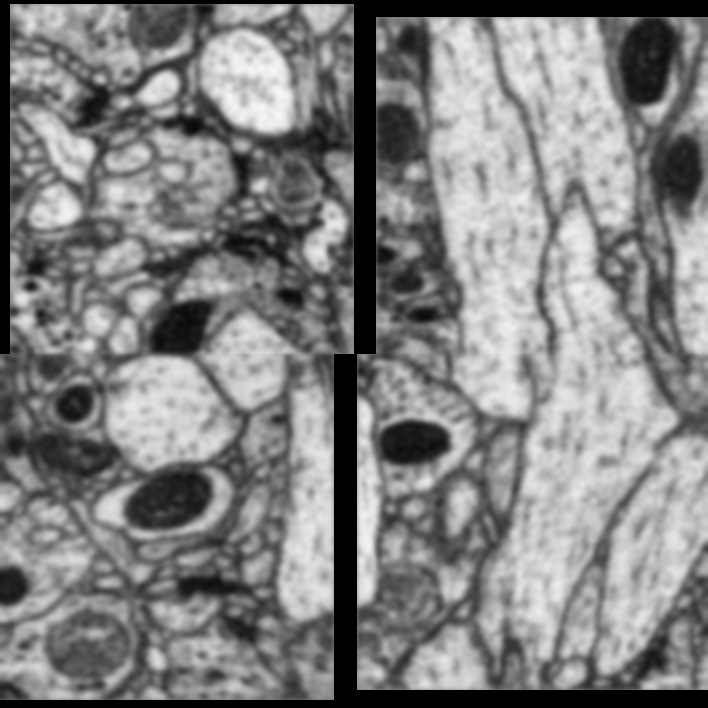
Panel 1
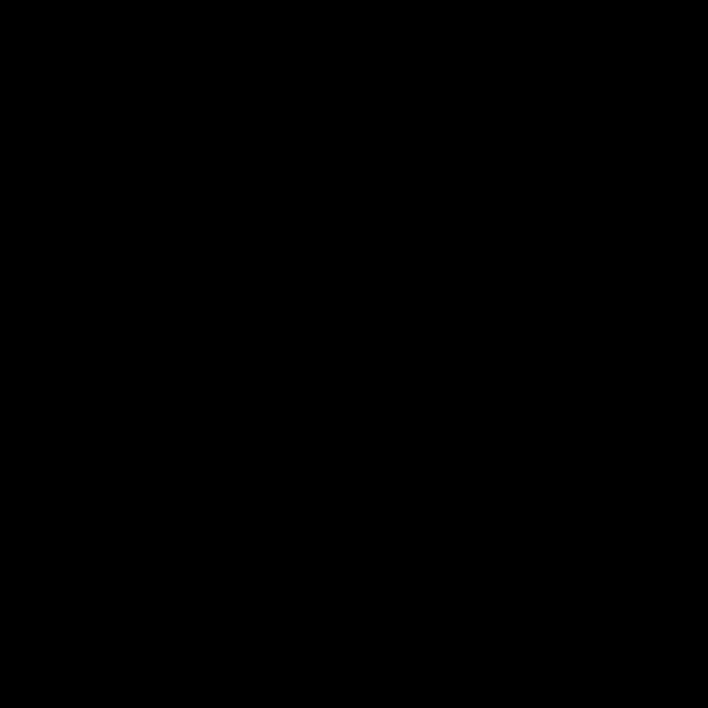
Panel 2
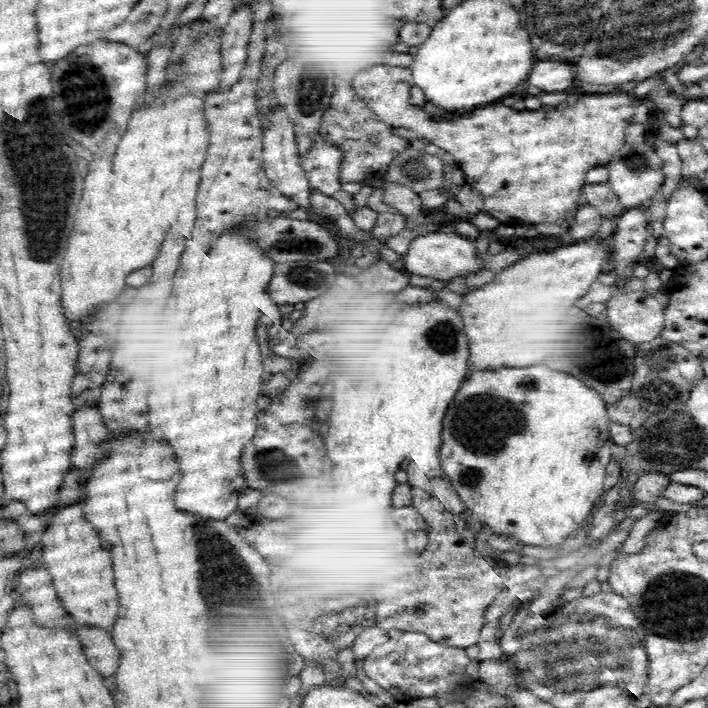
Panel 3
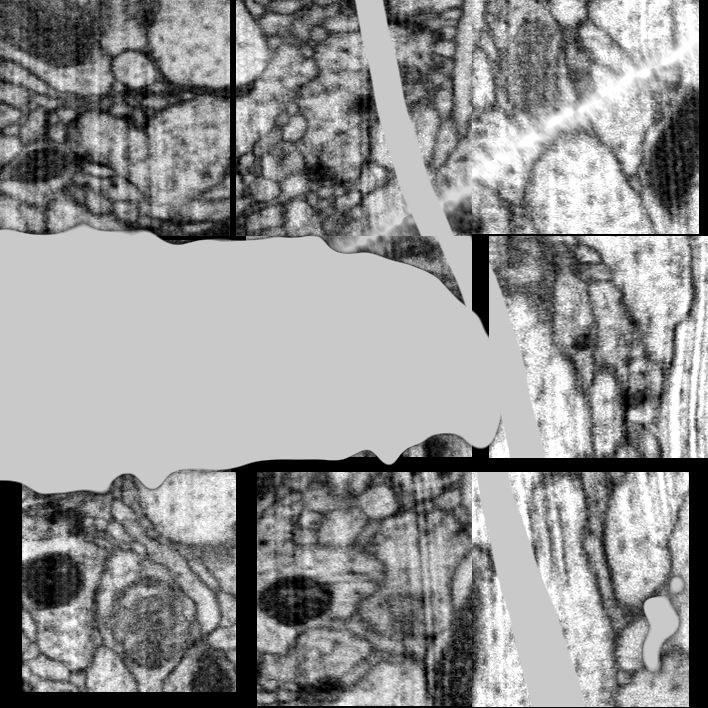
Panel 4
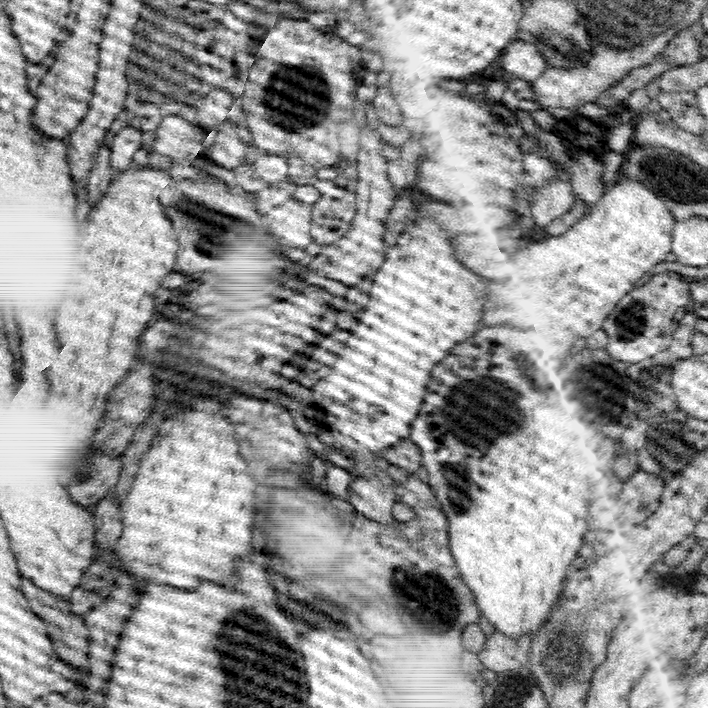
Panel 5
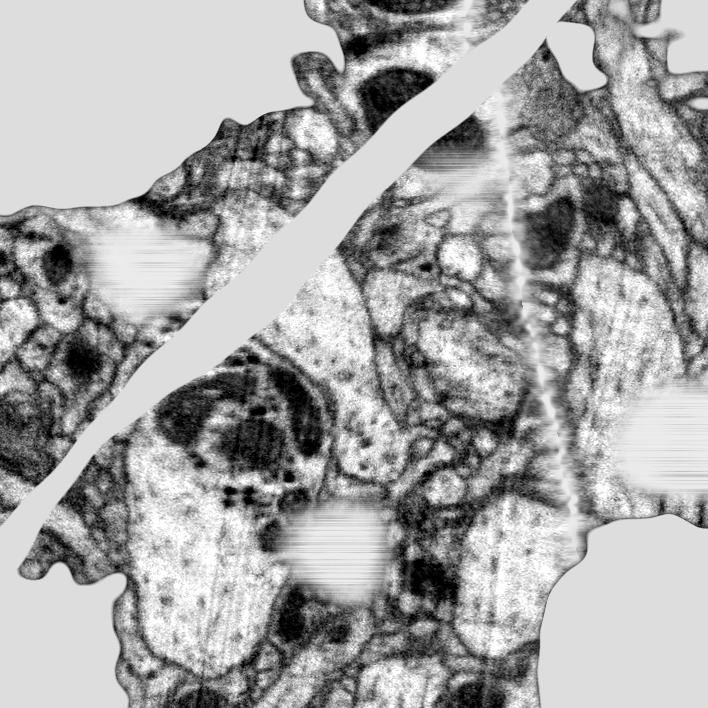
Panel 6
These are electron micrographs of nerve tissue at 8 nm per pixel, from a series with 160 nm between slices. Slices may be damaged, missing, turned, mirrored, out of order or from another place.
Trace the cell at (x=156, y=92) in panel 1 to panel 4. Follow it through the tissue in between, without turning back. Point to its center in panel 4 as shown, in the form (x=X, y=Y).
(x=136, y=70)

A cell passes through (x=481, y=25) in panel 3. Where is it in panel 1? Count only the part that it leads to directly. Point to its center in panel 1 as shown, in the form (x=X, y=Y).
(x=250, y=86)

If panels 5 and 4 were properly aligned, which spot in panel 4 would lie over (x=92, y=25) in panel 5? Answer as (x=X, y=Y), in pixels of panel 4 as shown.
(x=599, y=53)

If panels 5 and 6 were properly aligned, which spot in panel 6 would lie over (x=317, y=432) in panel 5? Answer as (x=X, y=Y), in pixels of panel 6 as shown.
(x=400, y=478)

